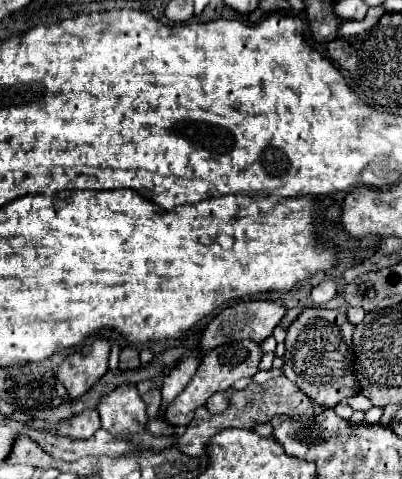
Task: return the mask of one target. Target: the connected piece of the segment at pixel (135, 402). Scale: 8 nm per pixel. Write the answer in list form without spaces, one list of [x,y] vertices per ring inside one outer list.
[[[120,384],[102,396],[96,406],[102,428],[112,434],[136,434],[146,430],[146,404],[134,384]]]

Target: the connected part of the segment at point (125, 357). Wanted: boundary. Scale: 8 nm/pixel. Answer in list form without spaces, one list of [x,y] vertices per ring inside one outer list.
[[[122,348],[120,350],[120,368],[122,370],[128,370],[128,368],[138,368],[140,364],[140,356],[138,356],[138,350],[136,348]]]

